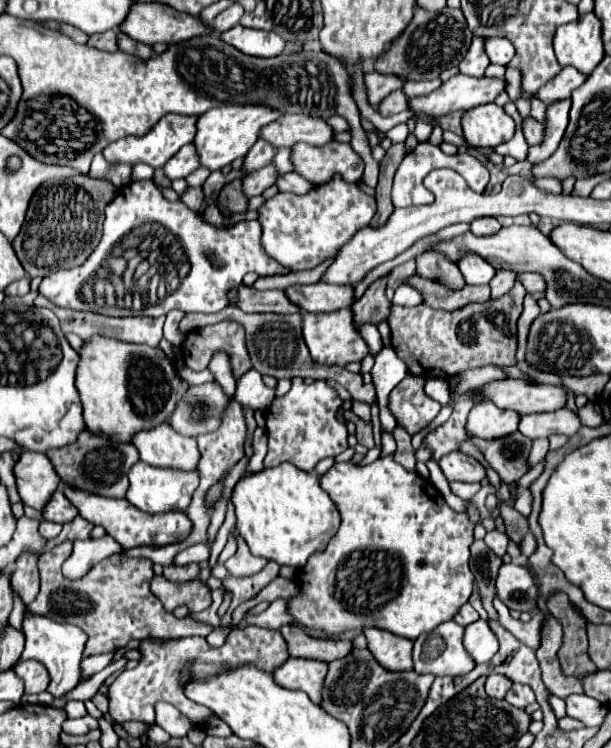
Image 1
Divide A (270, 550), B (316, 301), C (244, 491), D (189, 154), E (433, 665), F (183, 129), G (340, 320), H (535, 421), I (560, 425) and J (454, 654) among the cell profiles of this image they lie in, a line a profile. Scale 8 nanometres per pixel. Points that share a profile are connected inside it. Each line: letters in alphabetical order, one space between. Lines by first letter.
A C
B
D
E J
F
G
H I

